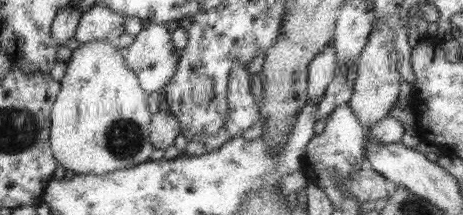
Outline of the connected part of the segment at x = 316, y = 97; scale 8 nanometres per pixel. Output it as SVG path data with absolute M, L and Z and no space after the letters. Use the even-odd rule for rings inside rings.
M332 44L325 47L310 61L307 93L308 101L313 105L317 105L323 99L327 87L335 76L336 63L336 51Z

